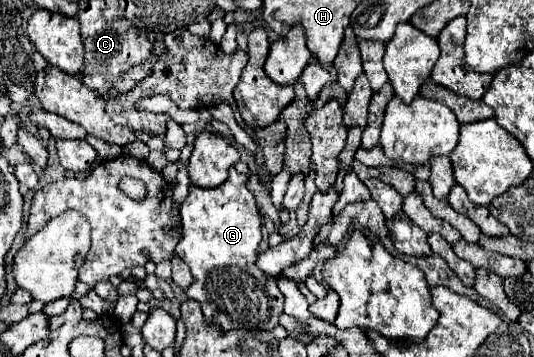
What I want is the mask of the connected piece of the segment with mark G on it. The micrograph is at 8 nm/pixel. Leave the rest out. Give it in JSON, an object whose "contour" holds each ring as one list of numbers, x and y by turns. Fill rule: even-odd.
{"contour":[[231,167,227,181,219,187,203,189,189,185,189,195,181,205,181,241,175,247,175,255,191,267,193,283,185,289,185,293,187,297,201,303,203,315,207,319,215,319,225,331,243,327,273,331,273,327,279,323,279,315,283,313,283,293,279,291,275,279,263,275,255,265,257,245,261,243,261,219,255,197,245,187,245,181,247,177]]}

